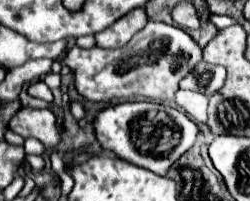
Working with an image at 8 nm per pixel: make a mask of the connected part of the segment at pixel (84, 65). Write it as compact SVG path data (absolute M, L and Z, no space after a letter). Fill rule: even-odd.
M148 21L148 25L122 49L72 47L60 61L74 71L78 93L90 101L128 99L140 95L158 103L172 103L180 89L178 83L202 61L202 47L180 27Z

